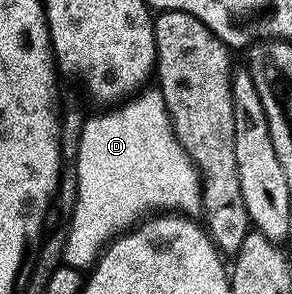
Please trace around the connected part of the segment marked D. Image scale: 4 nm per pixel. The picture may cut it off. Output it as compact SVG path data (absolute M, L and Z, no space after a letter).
M158 89L148 90L141 90L111 109L101 110L104 112L93 119L85 118L74 160L76 204L64 246L63 262L69 267L91 268L112 240L133 230L153 213L183 213L192 217L201 210L200 173L176 139L162 93Z

